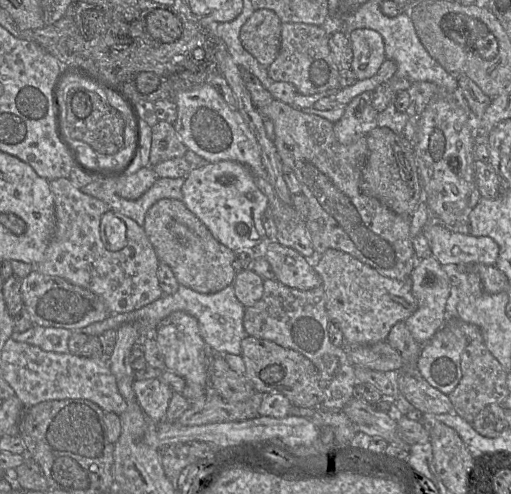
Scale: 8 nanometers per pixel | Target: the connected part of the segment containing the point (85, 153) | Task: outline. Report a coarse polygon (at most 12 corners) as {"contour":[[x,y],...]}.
{"contour":[[109,93],[107,102],[124,120],[124,146],[99,154],[87,143],[65,135],[86,169],[116,174],[130,157],[135,127],[130,110]]}

